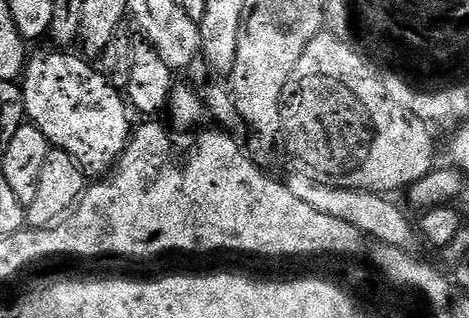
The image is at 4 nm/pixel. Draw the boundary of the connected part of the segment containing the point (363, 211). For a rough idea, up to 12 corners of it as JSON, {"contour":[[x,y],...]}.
{"contour":[[293,175],[299,201],[381,245],[408,248],[415,227],[372,191]]}

